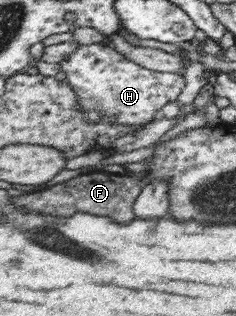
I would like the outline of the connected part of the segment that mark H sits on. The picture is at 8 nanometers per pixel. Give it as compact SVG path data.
M102 44L78 46L66 59L59 63L59 71L66 75L65 82L71 87L75 95L75 107L77 107L77 111L84 114L82 118L86 124L110 124L110 126L122 126L124 128L138 128L149 124L160 115L164 105L178 101L178 95L184 88L185 81L180 73L160 73L159 71L144 69Z

